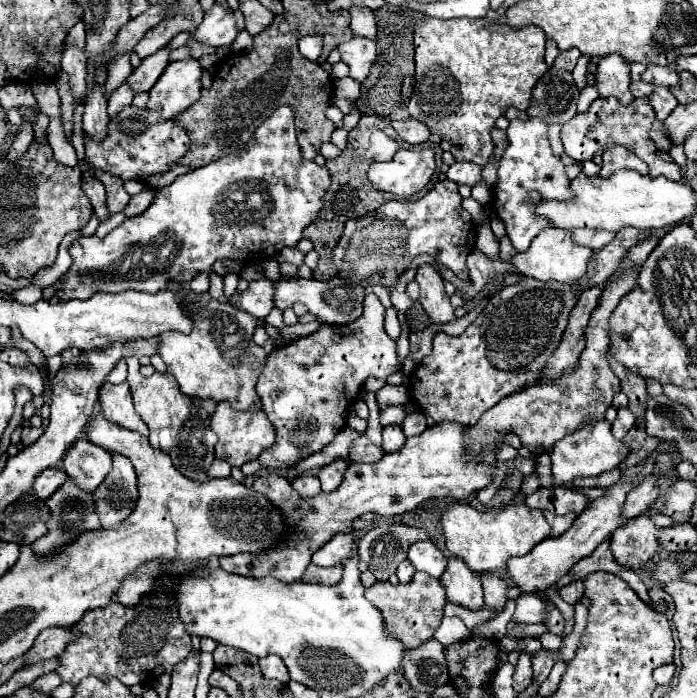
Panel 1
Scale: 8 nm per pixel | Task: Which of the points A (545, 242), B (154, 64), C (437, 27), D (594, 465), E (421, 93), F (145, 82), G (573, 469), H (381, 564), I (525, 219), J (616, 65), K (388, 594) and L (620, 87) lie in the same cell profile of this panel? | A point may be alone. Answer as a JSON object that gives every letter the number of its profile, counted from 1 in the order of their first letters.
{"A":1,"B":2,"C":3,"D":4,"E":3,"F":2,"G":4,"H":5,"I":6,"J":7,"K":8,"L":7}

